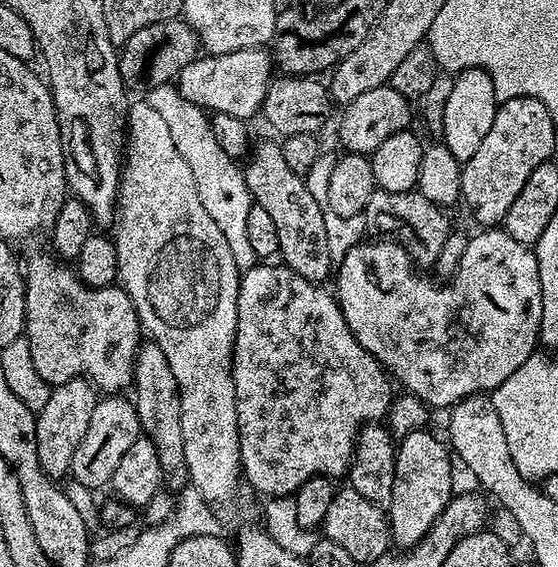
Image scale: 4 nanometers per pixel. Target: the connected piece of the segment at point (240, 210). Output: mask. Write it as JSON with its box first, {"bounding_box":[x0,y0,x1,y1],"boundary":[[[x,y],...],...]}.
{"bounding_box":[144,84,259,271],"boundary":[[[174,84],[152,88],[144,100],[152,108],[156,108],[164,119],[177,151],[184,156],[185,163],[192,171],[196,192],[200,194],[205,211],[216,220],[217,227],[232,248],[232,260],[236,260],[239,271],[251,270],[259,259],[256,252],[252,252],[252,243],[248,241],[248,231],[245,228],[248,225],[248,208],[252,204],[250,189],[243,167],[235,158],[228,156],[228,152],[224,152],[224,148],[220,148],[216,141],[210,123],[211,115],[203,107],[192,104],[192,100],[184,100]]]}

